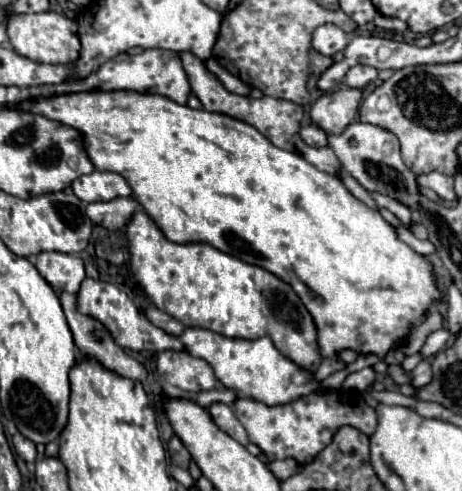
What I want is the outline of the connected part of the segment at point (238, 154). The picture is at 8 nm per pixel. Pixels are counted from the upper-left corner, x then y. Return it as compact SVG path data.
M135 91L73 93L73 95L51 97L51 99L27 101L21 105L21 109L37 111L39 115L45 115L47 119L53 119L53 121L59 121L63 125L79 129L83 133L83 143L85 143L85 149L87 149L89 159L93 161L95 169L99 169L99 171L105 169L105 171L113 171L113 173L123 175L125 181L129 183L129 187L133 189L133 197L137 197L137 201L147 211L147 215L151 215L151 219L157 223L157 227L163 231L163 235L169 241L179 243L179 245L209 243L215 249L219 249L227 255L233 255L245 263L263 267L265 271L277 275L281 281L289 283L293 287L293 291L297 291L299 299L305 303L307 311L313 315L313 321L317 327L317 345L319 345L319 351L323 357L337 357L343 349L353 349L359 355L371 353L383 361L391 349L401 347L407 341L409 333L425 321L425 313L443 297L443 293L437 287L433 263L425 255L415 253L407 243L403 243L399 239L395 227L391 227L379 215L379 211L367 207L363 201L359 201L355 195L351 195L351 191L341 183L341 179L337 175L329 175L325 171L319 171L317 167L307 163L301 155L275 147L265 135L261 135L253 125L249 125L245 121L237 121L237 119L233 119L229 115L221 115L221 113L209 113L205 109L191 109L187 105L179 105L167 97L161 97L161 95L135 93Z

